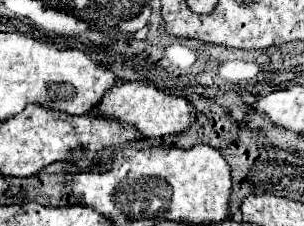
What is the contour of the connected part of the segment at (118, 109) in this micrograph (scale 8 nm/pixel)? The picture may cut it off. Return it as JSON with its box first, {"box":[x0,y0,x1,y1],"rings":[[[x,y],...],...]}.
{"box":[91,81,195,137],"rings":[[[125,81],[123,85],[113,85],[103,95],[103,99],[93,107],[91,113],[125,121],[133,125],[143,137],[163,137],[163,135],[179,133],[179,131],[185,131],[195,121],[195,107],[191,107],[191,103],[187,103],[183,97],[167,95],[151,85],[131,83],[131,81]]]}

